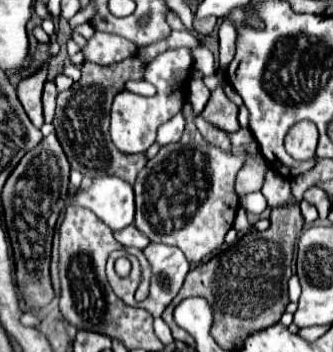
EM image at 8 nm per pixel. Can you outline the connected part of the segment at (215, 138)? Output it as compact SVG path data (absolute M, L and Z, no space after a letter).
M196 115L196 127L202 133L202 137L206 137L206 141L210 141L210 145L218 145L220 149L230 151L230 139L224 131L212 127L208 121L202 121L200 115Z

